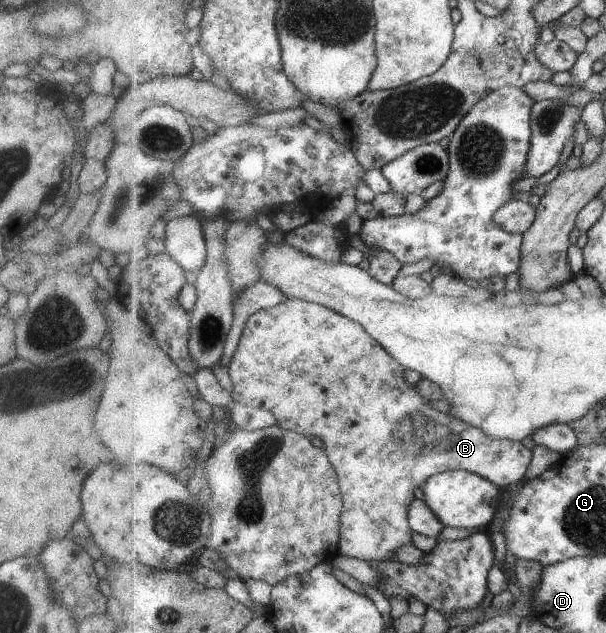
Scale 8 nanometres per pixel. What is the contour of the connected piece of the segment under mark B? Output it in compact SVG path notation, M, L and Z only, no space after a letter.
M290 297L287 301L279 303L279 305L255 312L247 319L237 351L233 354L227 367L232 381L232 396L237 403L244 403L245 405L251 405L251 407L265 407L271 413L275 413L277 425L280 425L283 429L303 433L307 437L313 435L322 441L324 449L328 452L329 459L333 463L335 471L337 471L341 493L344 495L340 553L362 559L369 564L371 564L371 561L393 561L397 557L397 553L395 553L397 549L413 542L414 531L411 529L409 521L409 505L415 501L415 495L413 495L415 489L422 488L424 483L429 481L429 478L433 475L449 470L467 470L479 474L481 477L485 476L502 489L508 489L514 486L515 483L523 483L523 477L527 475L531 459L533 459L533 451L527 449L523 443L511 441L511 439L495 439L495 437L487 435L483 429L479 429L479 427L475 427L467 421L461 421L461 419L453 417L450 413L442 413L433 409L429 401L419 393L416 385L405 381L406 367L403 367L403 364L399 363L377 339L369 335L369 332L361 323L349 319L349 317L345 317L345 315L341 315L341 313L332 309L327 309L327 307L323 307L318 303Z

